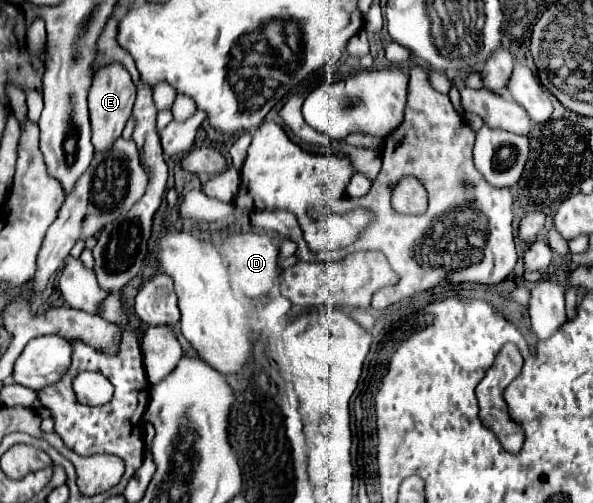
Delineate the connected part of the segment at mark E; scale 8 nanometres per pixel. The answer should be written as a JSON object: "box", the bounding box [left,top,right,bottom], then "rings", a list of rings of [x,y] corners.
{"box":[89,63,135,151],"rings":[[[113,63],[95,73],[95,79],[93,79],[93,85],[89,91],[89,113],[91,113],[95,151],[111,149],[111,145],[121,137],[125,123],[131,117],[133,103],[135,103],[135,85],[133,85],[129,73],[119,63]]]}

